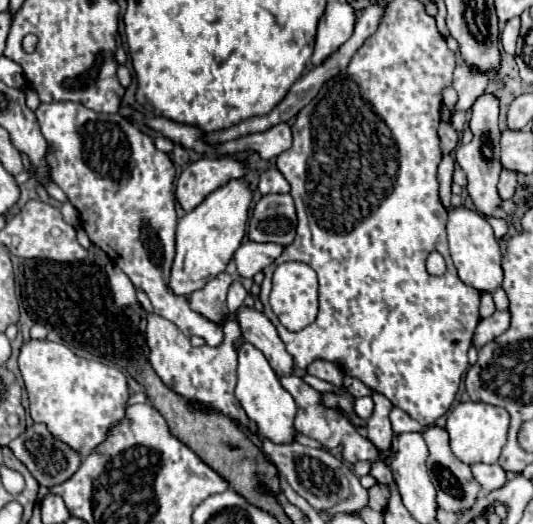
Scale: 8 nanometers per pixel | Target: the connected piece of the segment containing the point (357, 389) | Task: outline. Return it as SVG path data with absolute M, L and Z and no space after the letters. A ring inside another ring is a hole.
M345 375L345 379L343 379L343 385L345 385L345 389L353 395L353 397L363 397L363 395L371 395L373 391L365 385L365 383L361 383L359 379L355 379L355 377L349 377L349 375Z

